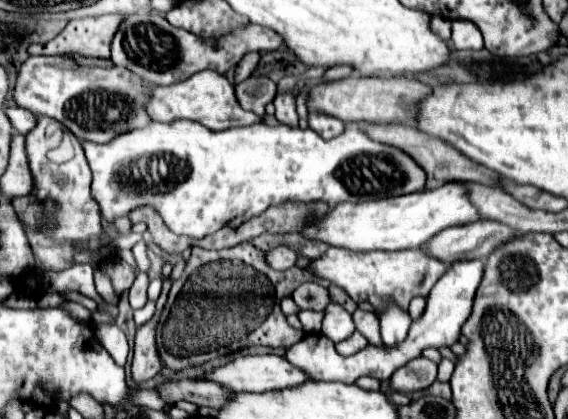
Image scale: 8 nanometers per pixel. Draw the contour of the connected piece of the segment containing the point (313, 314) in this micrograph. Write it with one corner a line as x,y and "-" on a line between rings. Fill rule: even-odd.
300,311
298,317
300,317
300,321
302,321
306,331
316,333
316,331
320,331
320,325
322,325
322,319
324,319
324,311

